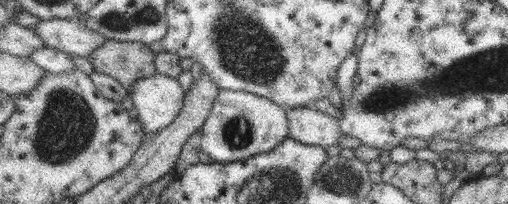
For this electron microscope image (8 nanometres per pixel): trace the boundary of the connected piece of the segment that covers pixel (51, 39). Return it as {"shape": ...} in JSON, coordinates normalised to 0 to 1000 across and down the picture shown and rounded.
{"shape":[[[156,88],[81,98],[69,137],[91,230],[171,279],[209,201],[201,167],[177,147]]]}

